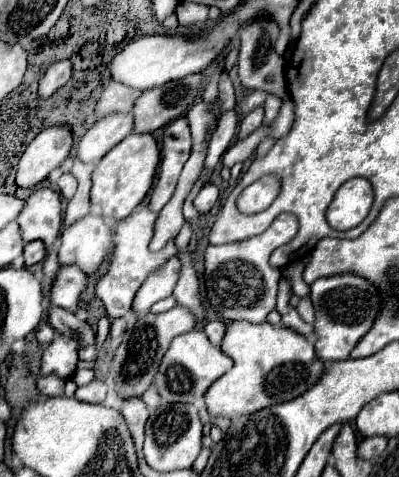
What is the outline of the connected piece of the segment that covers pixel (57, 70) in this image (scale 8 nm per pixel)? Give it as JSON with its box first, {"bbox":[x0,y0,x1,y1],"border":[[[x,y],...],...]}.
{"bbox":[40,60,72,98],"border":[[[60,60],[54,62],[48,72],[40,80],[40,98],[50,98],[60,86],[64,86],[72,78],[72,62],[70,60]]]}

